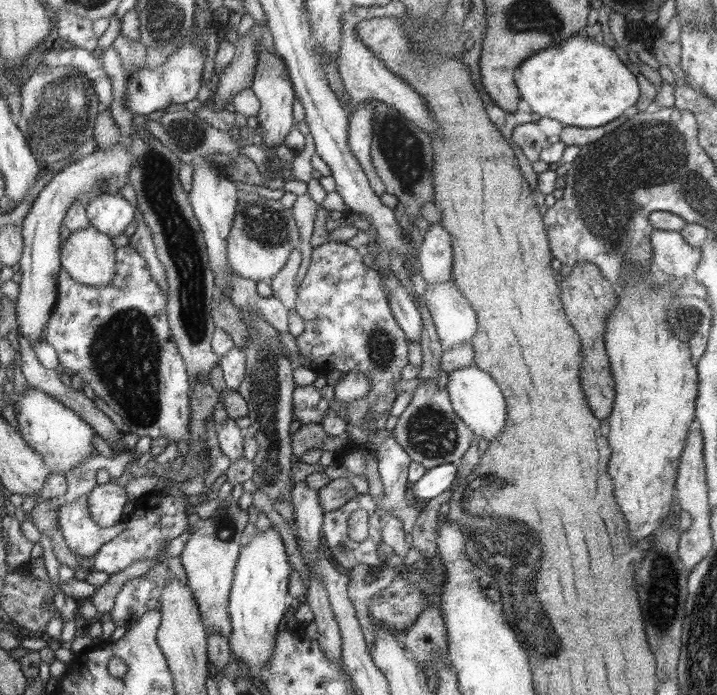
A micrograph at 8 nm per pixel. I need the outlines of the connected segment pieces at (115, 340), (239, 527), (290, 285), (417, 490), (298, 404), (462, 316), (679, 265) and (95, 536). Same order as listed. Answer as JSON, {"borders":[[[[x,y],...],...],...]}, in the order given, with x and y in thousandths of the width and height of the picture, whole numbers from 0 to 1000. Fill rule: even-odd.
{"borders":[[[[181,353],[163,357],[163,394],[159,403],[148,413],[119,412],[117,407],[109,407],[89,387],[79,397],[79,439],[74,446],[74,455],[59,478],[60,489],[68,494],[78,504],[84,517],[85,527],[95,540],[109,538],[114,544],[117,554],[128,557],[134,570],[139,571],[151,584],[156,586],[179,612],[179,624],[190,624],[190,627],[208,627],[212,633],[220,629],[229,629],[237,637],[247,637],[248,633],[259,633],[262,630],[262,596],[268,596],[262,590],[262,558],[266,558],[261,524],[257,524],[254,512],[248,508],[245,494],[240,488],[238,473],[233,458],[233,424],[226,423],[226,414],[220,413],[220,407],[215,406],[212,391],[208,390],[208,381],[204,373],[192,365],[191,360]]],[[[324,719],[318,729],[314,721],[293,747],[283,748],[278,760],[262,776],[250,803],[258,817],[262,833],[261,842],[273,860],[280,891],[286,895],[287,906],[305,909],[310,915],[324,912],[324,899],[317,876],[319,855],[328,827],[329,807],[335,790],[343,778],[340,761],[347,750],[347,737],[335,732],[332,722]]],[[[411,357],[406,363],[403,376],[393,386],[391,394],[385,396],[378,404],[381,426],[389,430],[403,446],[413,442],[413,396],[421,377],[421,363]]],[[[630,666],[615,668],[597,675],[586,691],[570,701],[575,718],[603,719],[625,705],[636,688],[637,669]]],[[[410,554],[407,568],[407,603],[420,612],[446,609],[449,600],[462,593],[460,581],[446,567],[446,560],[438,554]]],[[[632,403],[596,412],[590,432],[619,505],[661,488],[667,472],[664,452]]],[[[911,329],[908,380],[923,397],[958,399],[969,393],[978,358],[962,354],[947,334]]],[[[120,711],[106,719],[85,724],[82,737],[82,761],[92,783],[105,799],[120,806],[137,797],[141,786],[156,778],[173,763],[173,754],[165,753],[165,757],[153,757],[151,763],[151,758],[131,751],[123,725]]]]}

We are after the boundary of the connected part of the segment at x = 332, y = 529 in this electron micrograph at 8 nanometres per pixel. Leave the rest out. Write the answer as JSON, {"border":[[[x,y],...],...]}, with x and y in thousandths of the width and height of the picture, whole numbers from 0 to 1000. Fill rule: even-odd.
{"border":[[[506,711],[495,718],[492,722],[485,722],[481,727],[474,728],[467,735],[453,737],[450,742],[450,755],[448,757],[449,768],[452,768],[452,780],[463,796],[463,806],[467,812],[481,822],[487,822],[491,817],[501,813],[520,814],[526,819],[531,819],[536,814],[533,804],[527,801],[526,791],[529,783],[533,780],[531,758],[526,755],[527,747],[523,742],[526,722],[523,717],[516,711]],[[499,732],[508,732],[517,742],[517,757],[515,761],[515,770],[510,777],[499,780],[497,776],[490,776],[487,768],[487,742]]]}

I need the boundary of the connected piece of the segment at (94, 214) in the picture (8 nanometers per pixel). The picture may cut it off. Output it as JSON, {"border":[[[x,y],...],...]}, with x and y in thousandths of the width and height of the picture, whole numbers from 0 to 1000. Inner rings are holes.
{"border":[[[141,279],[119,295],[124,321],[153,342],[172,337],[187,317],[187,295],[169,279]]]}

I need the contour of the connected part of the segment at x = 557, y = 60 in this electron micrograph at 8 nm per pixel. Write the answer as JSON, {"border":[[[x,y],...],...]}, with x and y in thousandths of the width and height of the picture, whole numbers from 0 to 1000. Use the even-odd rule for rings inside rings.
{"border":[[[801,52],[775,69],[750,73],[720,102],[727,144],[750,167],[778,173],[787,183],[830,186],[842,181],[870,165],[870,158],[890,147],[893,138],[887,109],[862,86],[854,68],[831,63],[828,55]]]}

